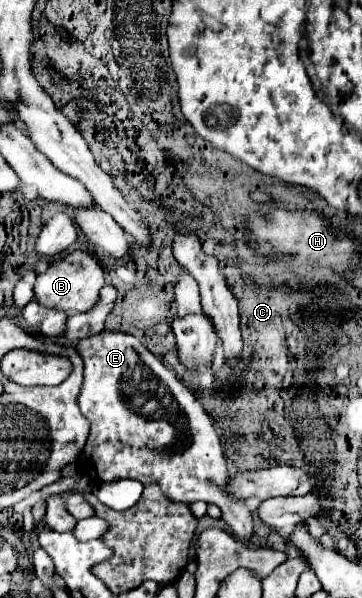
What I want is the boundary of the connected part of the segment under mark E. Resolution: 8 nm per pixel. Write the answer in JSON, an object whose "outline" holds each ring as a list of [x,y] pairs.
{"outline":[[[103,330],[99,336],[81,340],[77,346],[79,356],[85,364],[83,388],[79,394],[79,408],[91,424],[87,444],[77,468],[85,472],[91,480],[111,482],[119,478],[139,480],[141,484],[159,484],[163,494],[173,502],[213,502],[223,512],[223,522],[227,522],[231,534],[241,540],[251,540],[253,536],[253,514],[243,500],[227,500],[223,496],[223,484],[227,484],[227,464],[223,456],[221,438],[211,422],[207,406],[191,390],[187,390],[151,350],[147,350],[135,336],[123,332]]]}

